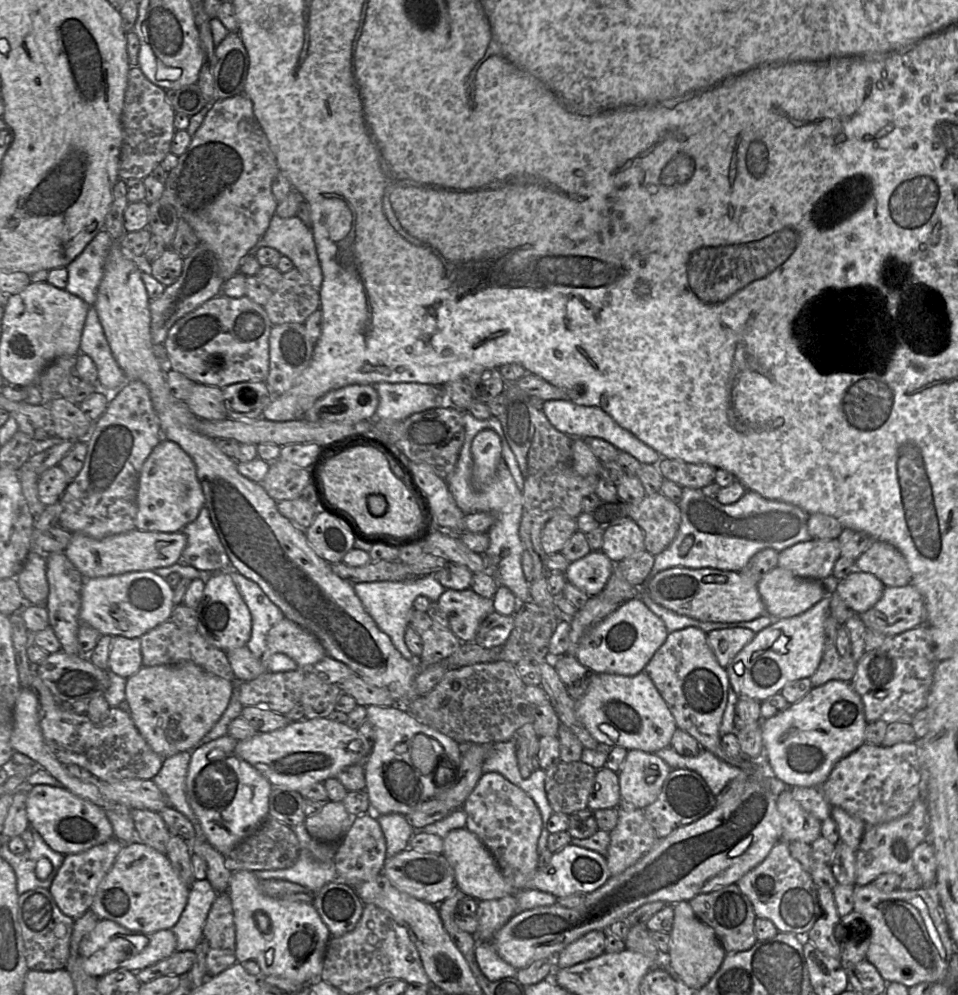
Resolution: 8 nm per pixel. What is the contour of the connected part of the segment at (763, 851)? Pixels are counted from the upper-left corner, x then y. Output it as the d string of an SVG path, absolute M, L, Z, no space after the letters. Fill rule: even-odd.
M761 756L759 759L753 761L754 768L751 772L745 772L749 774L746 781L746 788L738 799L736 799L734 802L724 802L720 806L716 806L709 814L705 815L698 821L679 827L668 836L659 839L658 842L653 846L653 848L648 851L641 859L639 859L634 865L616 876L611 876L602 887L588 894L585 901L579 906L575 908L565 908L560 906L558 903L555 903L550 906L540 906L533 909L524 910L511 917L509 921L499 931L496 932L493 939L491 940L498 955L505 962L507 962L517 970L526 968L534 961L546 959L549 957L556 957L566 946L590 931L602 930L606 934L608 932L608 927L612 923L624 920L644 904L656 901L662 901L667 905L674 905L682 901L689 902L697 895L709 893L724 886L737 883L740 878L742 878L746 873L759 865L768 856L773 846L781 840L782 835L782 818L777 809L778 796L774 794L769 788L769 780L771 777L775 776L774 772L766 756Z

